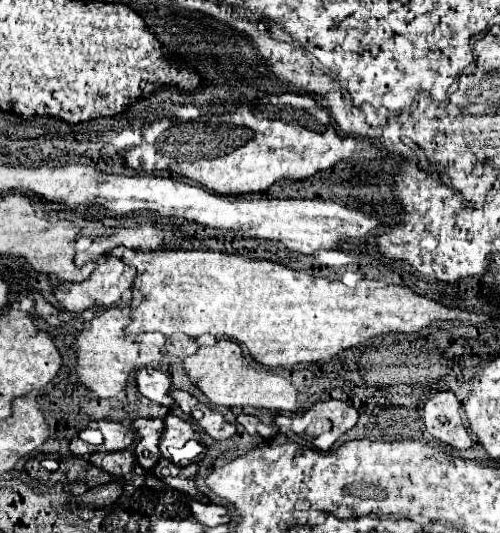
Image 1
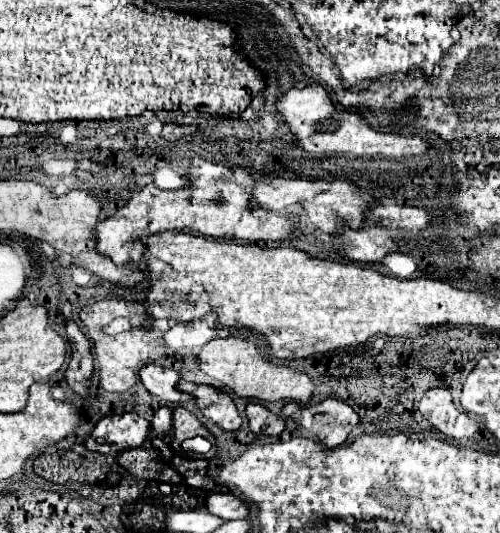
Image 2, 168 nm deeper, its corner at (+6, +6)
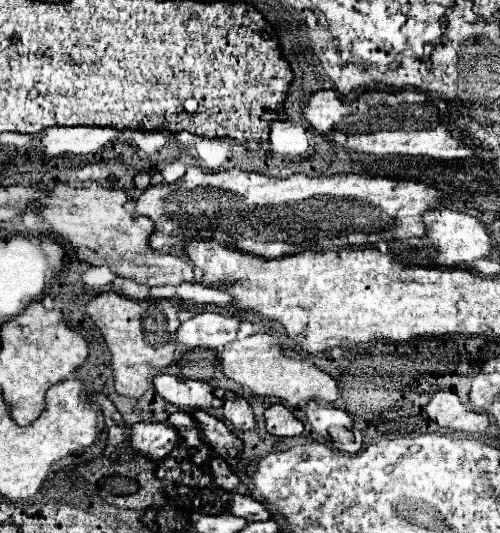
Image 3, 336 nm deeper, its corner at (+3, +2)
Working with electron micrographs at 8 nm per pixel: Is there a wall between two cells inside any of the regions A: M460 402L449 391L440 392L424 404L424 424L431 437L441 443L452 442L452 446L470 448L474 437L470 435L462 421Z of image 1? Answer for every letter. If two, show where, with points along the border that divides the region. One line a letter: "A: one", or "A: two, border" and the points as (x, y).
A: one

